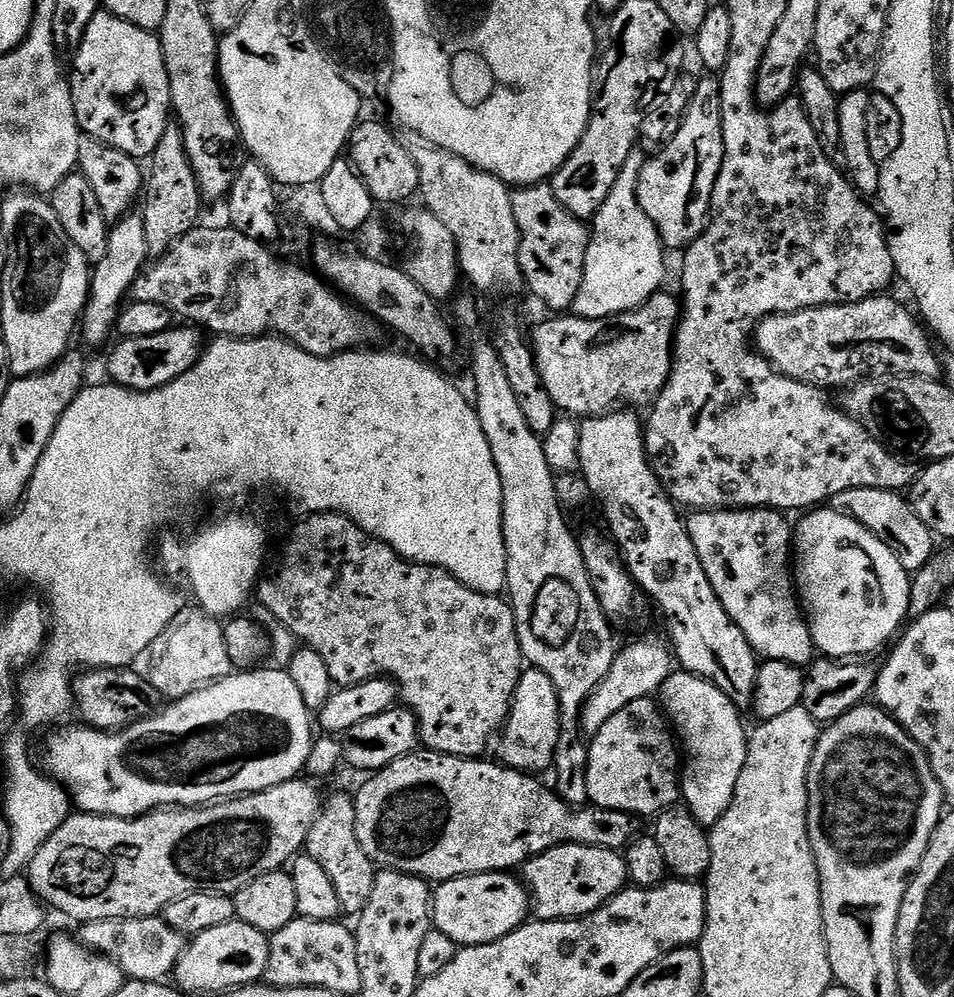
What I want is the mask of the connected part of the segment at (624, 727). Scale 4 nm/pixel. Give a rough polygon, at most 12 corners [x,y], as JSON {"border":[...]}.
{"border":[[655,699],[588,744],[597,808],[655,817],[681,799],[682,752]]}

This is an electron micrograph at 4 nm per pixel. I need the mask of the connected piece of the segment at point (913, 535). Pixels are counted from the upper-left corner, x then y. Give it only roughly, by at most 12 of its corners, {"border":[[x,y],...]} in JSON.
{"border":[[891,488],[842,490],[830,504],[894,550],[914,574],[934,533]]}

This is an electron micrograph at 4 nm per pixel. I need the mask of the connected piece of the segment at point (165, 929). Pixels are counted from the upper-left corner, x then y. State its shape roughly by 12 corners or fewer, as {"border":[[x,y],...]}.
{"border":[[163,917],[95,920],[79,939],[129,979],[165,981],[186,938]]}

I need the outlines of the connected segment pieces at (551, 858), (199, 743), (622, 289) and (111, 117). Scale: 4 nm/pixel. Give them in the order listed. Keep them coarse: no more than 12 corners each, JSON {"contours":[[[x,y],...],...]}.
{"contours":[[[556,844],[522,865],[538,920],[589,916],[630,884],[620,852]],[[240,670],[115,732],[57,727],[81,813],[145,816],[305,771],[294,678]],[[640,150],[590,221],[571,306],[632,312],[665,287],[666,249],[638,202]],[[110,11],[70,64],[81,133],[152,157],[174,112],[159,35]]]}

